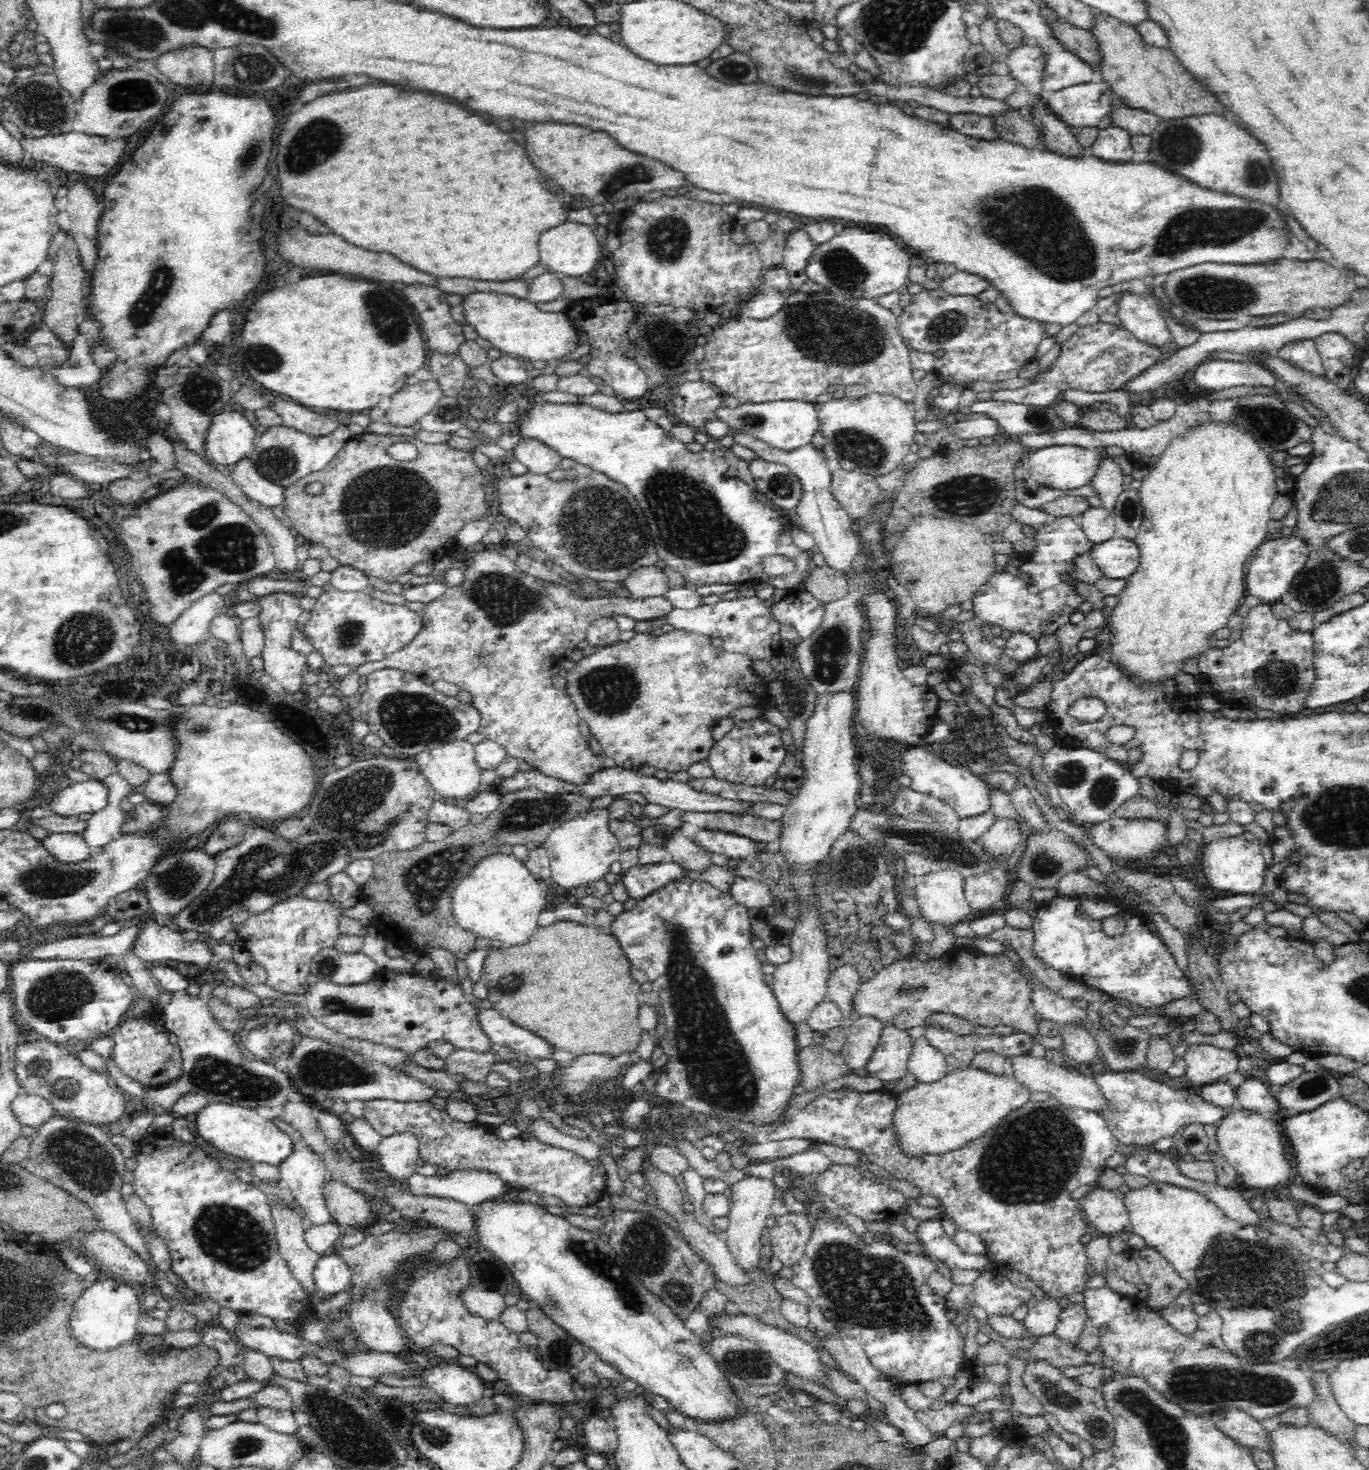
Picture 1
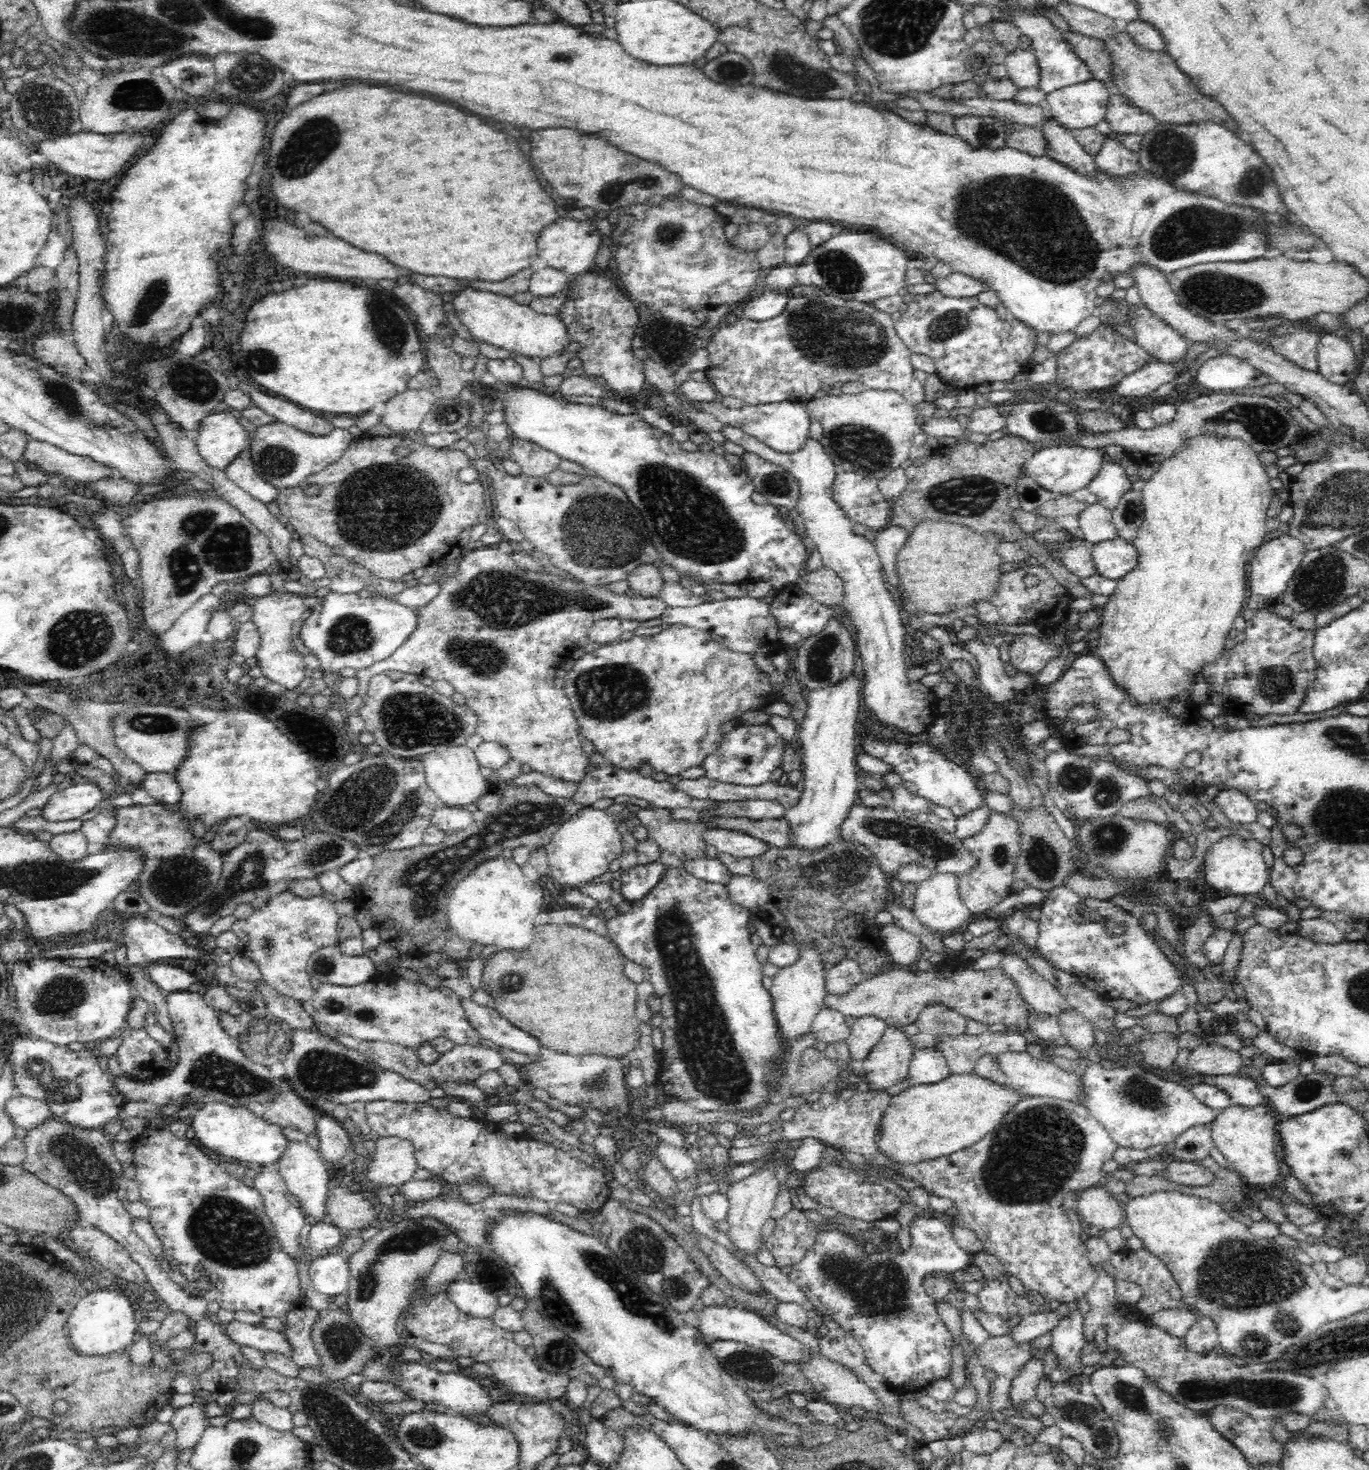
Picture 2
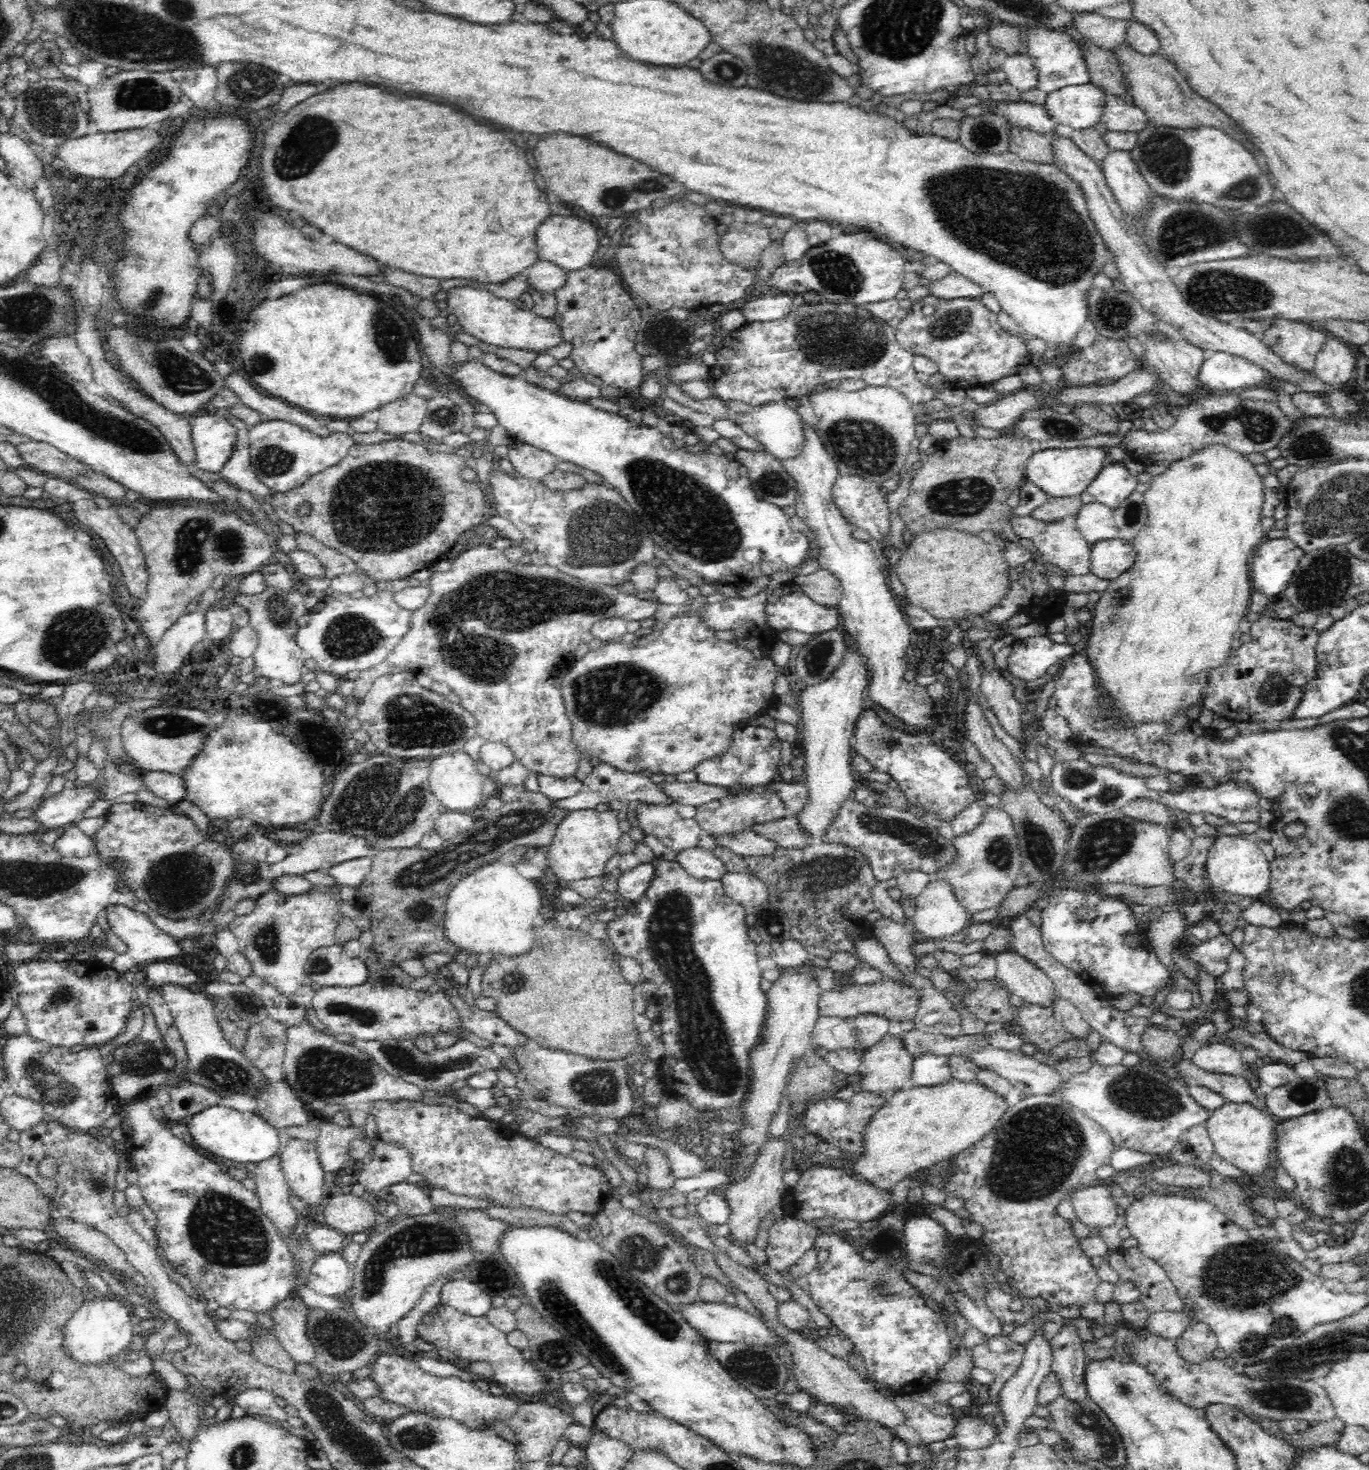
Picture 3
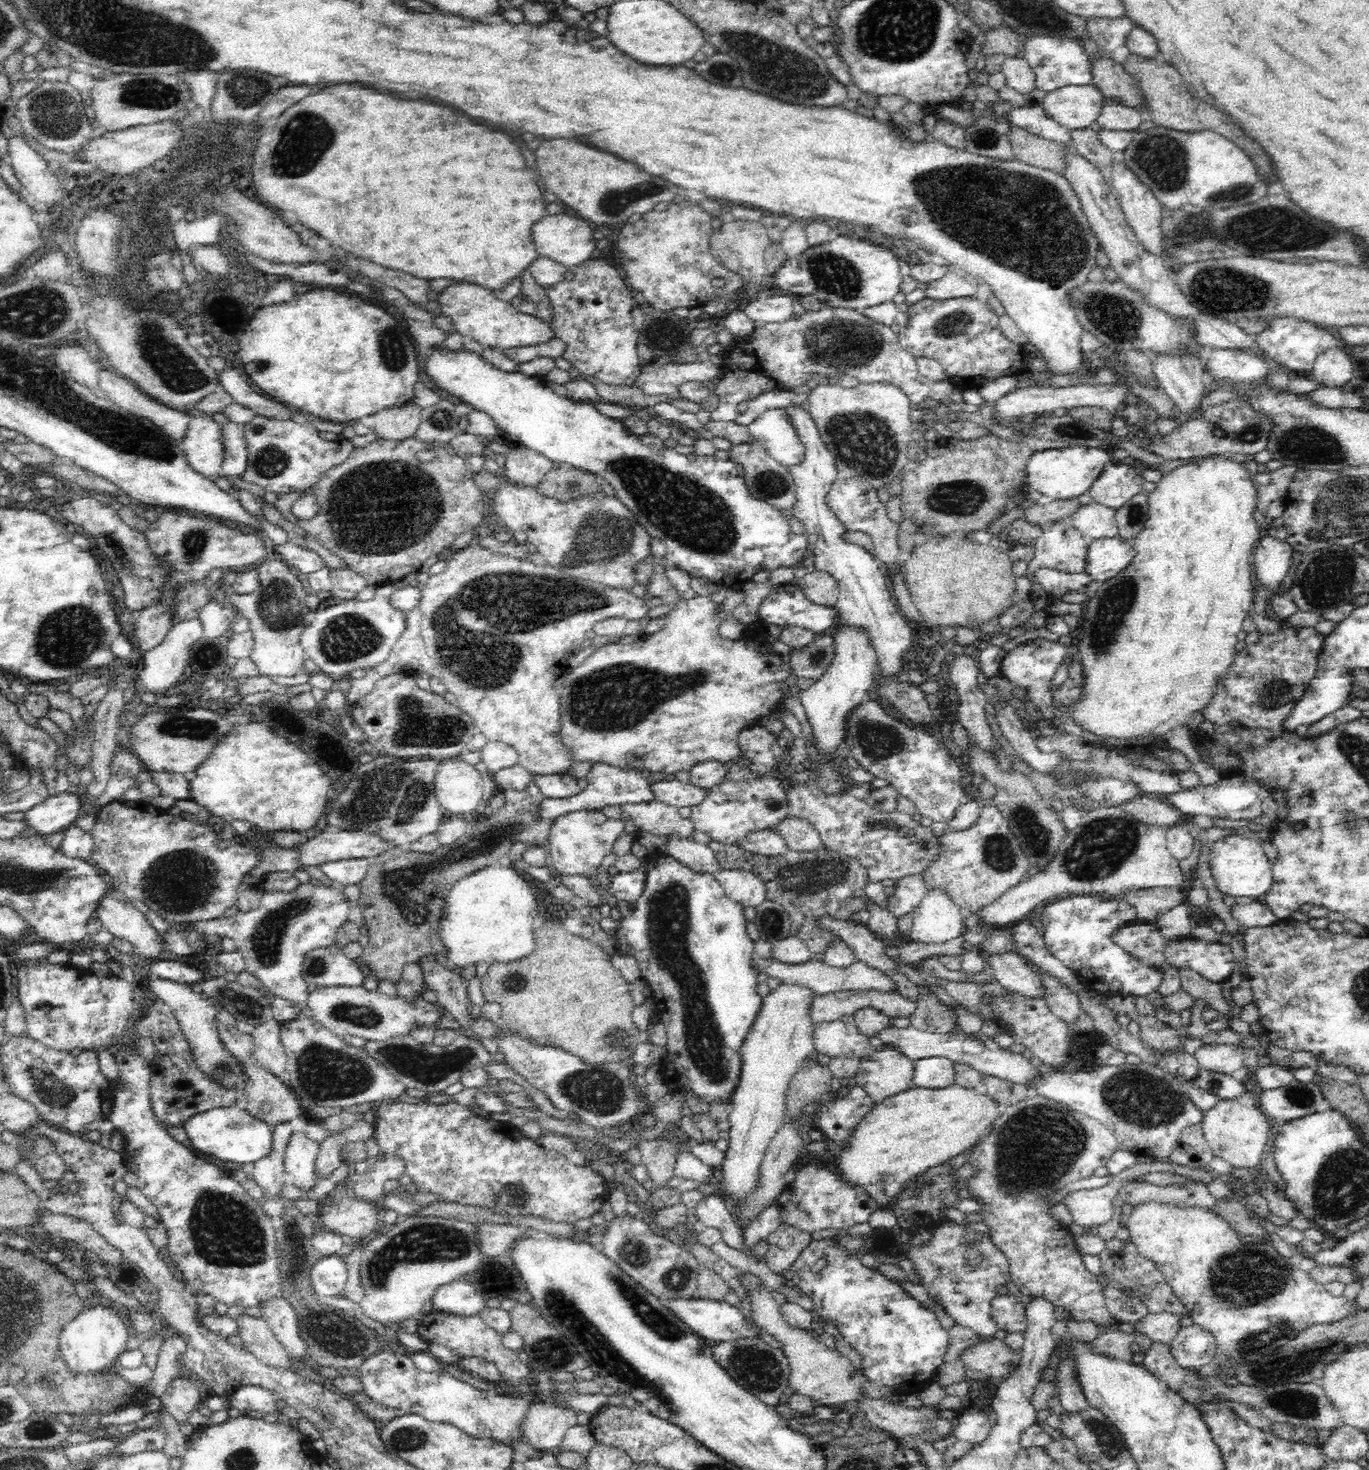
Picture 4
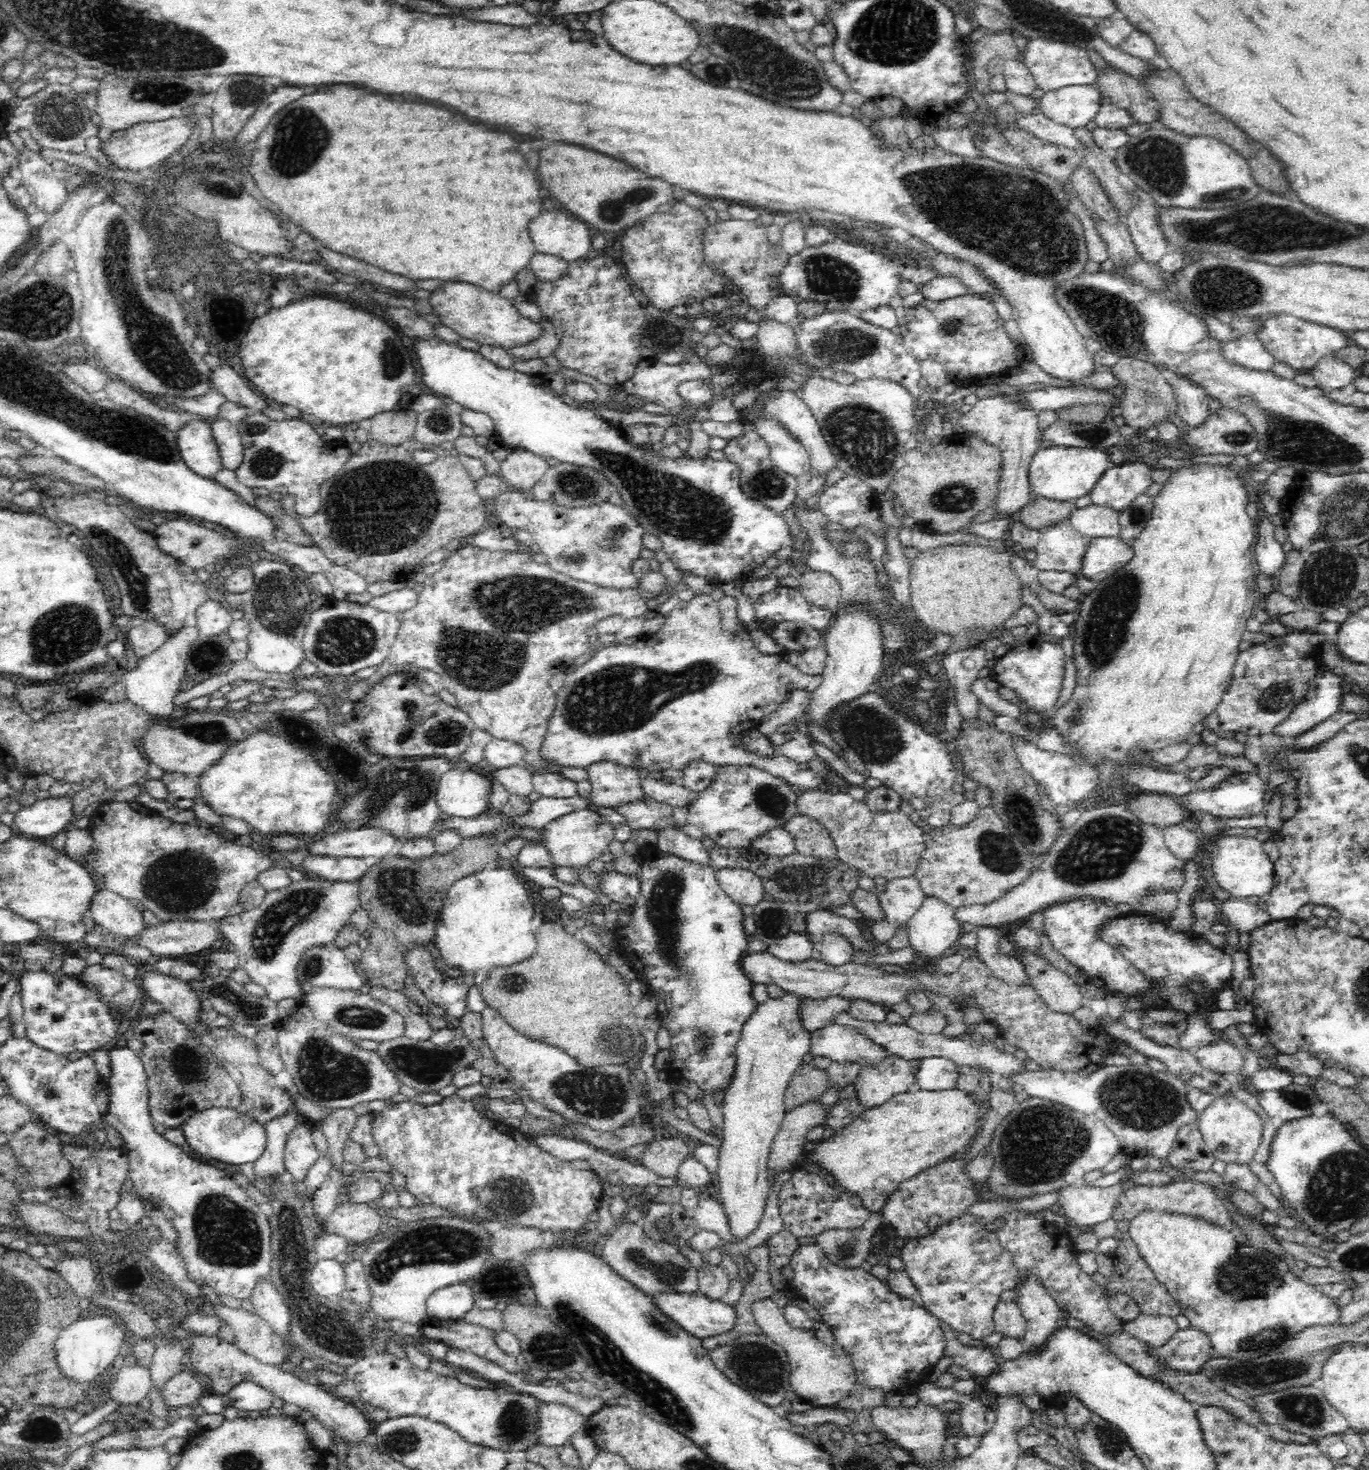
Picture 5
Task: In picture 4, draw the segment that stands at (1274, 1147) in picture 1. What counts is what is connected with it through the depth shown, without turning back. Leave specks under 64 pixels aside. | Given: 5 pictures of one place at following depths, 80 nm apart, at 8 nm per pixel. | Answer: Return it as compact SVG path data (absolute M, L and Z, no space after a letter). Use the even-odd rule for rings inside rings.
M1219 1099L1214 1108L1205 1112L1203 1131L1214 1156L1223 1158L1235 1168L1254 1168L1260 1165L1268 1134L1274 1129L1270 1120L1251 1100Z

